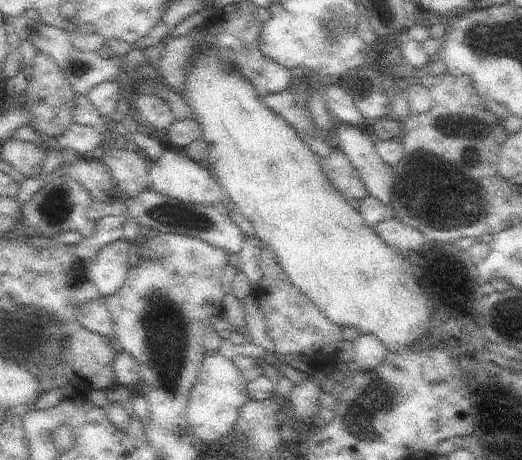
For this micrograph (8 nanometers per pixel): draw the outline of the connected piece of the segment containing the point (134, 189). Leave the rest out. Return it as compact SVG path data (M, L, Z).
M132 145L124 149L110 146L101 155L101 159L112 171L114 180L118 181L121 197L128 200L137 197L150 188L148 173L153 165L153 160L147 157L144 151L139 151Z

